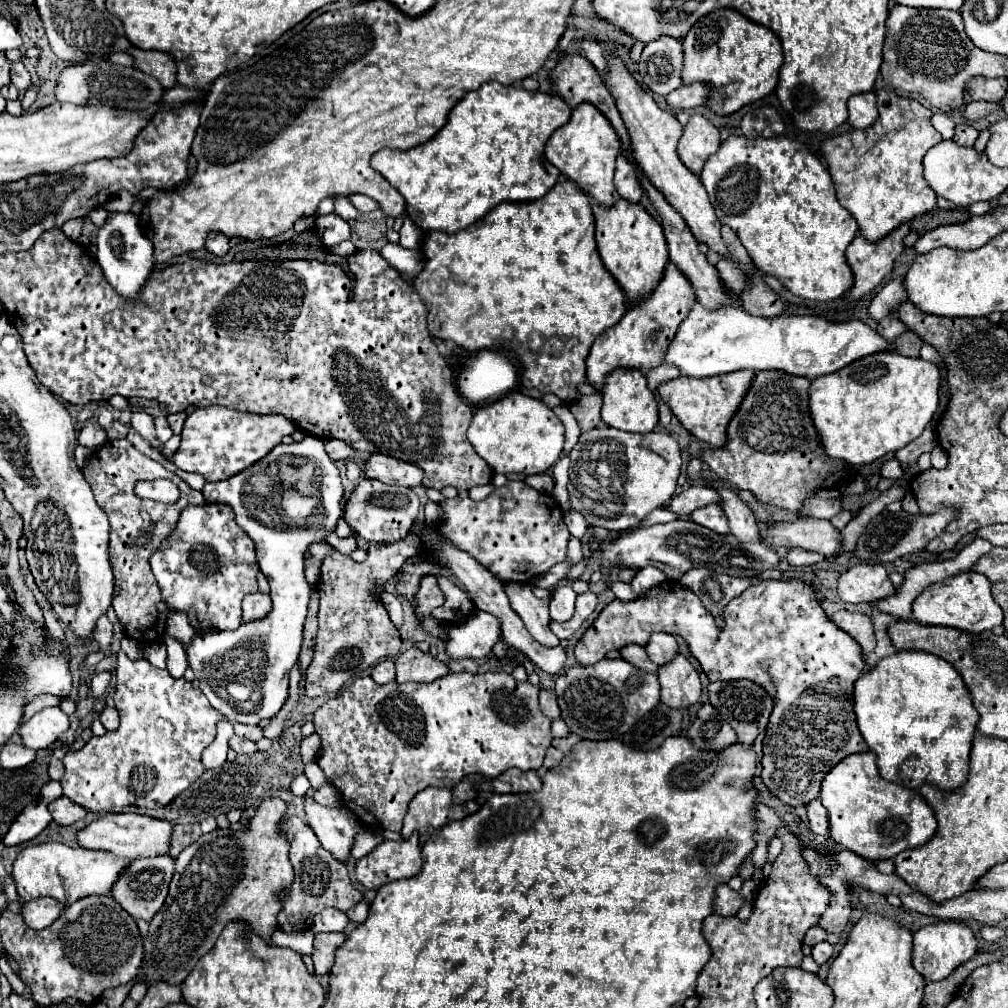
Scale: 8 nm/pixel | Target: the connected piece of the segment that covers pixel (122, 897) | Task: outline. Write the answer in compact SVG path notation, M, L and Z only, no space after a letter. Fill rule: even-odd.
M155 856L155 858L141 858L135 860L129 870L117 880L117 886L113 886L111 896L121 904L125 912L129 912L133 918L149 920L153 914L157 914L159 906L165 902L165 894L169 890L169 882L173 878L173 858L171 856Z

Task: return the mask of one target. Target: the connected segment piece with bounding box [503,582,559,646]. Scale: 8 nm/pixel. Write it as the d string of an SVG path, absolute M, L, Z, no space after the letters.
M517 582L503 584L503 588L509 594L509 602L511 602L513 610L521 616L521 620L525 622L525 628L531 632L531 636L543 646L557 646L559 638L549 630L551 596L535 598L531 592L531 586L517 584Z

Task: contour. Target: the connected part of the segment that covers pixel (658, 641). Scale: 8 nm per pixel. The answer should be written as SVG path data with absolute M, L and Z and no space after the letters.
M655 632L655 634L651 634L649 642L645 644L645 652L651 662L661 666L661 664L673 660L673 654L677 654L677 642L669 634Z

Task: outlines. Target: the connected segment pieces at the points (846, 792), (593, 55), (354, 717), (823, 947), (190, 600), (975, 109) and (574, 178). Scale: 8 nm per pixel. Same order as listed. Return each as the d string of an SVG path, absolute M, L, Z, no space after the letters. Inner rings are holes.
M873 752L843 758L825 776L819 800L829 812L831 838L841 844L841 848L869 862L889 860L903 850L919 848L929 842L937 830L935 814L921 794L881 778Z
M587 38L587 40L583 42L581 52L583 52L583 56L585 56L587 60L593 62L593 66L597 68L597 72L605 78L607 72L609 72L609 68L607 68L607 60L605 60L605 56L603 56L603 46L601 46L599 42Z
M449 672L431 684L389 682L377 686L369 676L355 680L337 698L327 700L315 714L315 732L321 738L321 752L315 760L341 796L341 802L365 826L399 832L409 802L427 786L453 788L463 776L479 772L497 778L509 768L539 770L553 740L551 720L539 708L539 690L529 682L517 682L507 672Z
M819 942L819 944L815 944L813 946L813 960L821 966L821 964L825 964L825 962L829 962L831 960L831 956L833 956L833 946L829 944L829 942Z
M205 502L201 506L187 506L181 512L181 518L175 530L161 542L161 546L149 558L151 570L161 588L163 600L167 608L181 610L187 614L189 624L195 632L203 634L209 630L229 630L241 624L241 600L245 594L257 590L257 558L253 540L241 530L235 522L233 508L229 504L211 504Z
M971 102L971 104L967 104L965 110L963 110L963 118L965 118L965 120L979 120L979 118L995 112L997 106L999 106L999 104L991 104L991 102Z
M581 104L573 110L571 120L561 126L545 144L545 158L571 182L579 184L585 194L589 194L599 206L611 208L615 204L613 170L615 158L619 156L619 138L615 130L605 122L605 116L589 104Z

